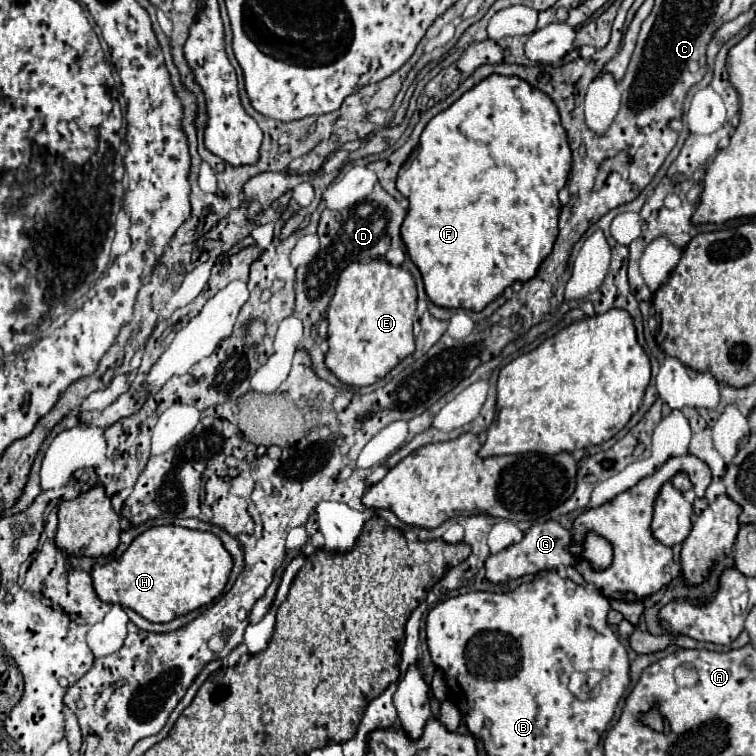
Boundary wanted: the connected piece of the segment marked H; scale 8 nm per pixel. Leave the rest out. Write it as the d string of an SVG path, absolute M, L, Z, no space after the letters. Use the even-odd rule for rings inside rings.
M154 526L136 536L120 558L96 564L92 582L102 602L132 608L150 622L170 622L216 600L224 592L230 570L232 558L218 536L180 526Z

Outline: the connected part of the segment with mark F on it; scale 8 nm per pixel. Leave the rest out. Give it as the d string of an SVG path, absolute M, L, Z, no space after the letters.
M492 74L492 76L484 78L480 84L476 84L474 88L470 88L468 92L464 92L450 108L436 114L428 122L428 126L424 128L424 132L420 136L420 144L416 146L416 150L412 152L408 162L402 164L402 168L398 172L398 182L396 182L396 188L400 190L400 194L410 200L408 214L406 214L406 220L402 224L402 240L408 248L408 254L410 254L412 262L422 272L428 298L434 304L444 306L444 308L464 308L464 310L480 312L480 310L486 308L486 304L490 304L496 296L500 296L504 292L504 288L508 288L516 280L520 280L520 282L530 280L536 274L542 260L550 254L552 244L556 240L558 214L560 214L558 192L566 186L568 172L570 172L570 162L572 162L572 152L570 152L570 146L568 146L566 130L560 124L558 108L554 106L552 98L548 94L544 94L538 88L532 88L522 78Z

